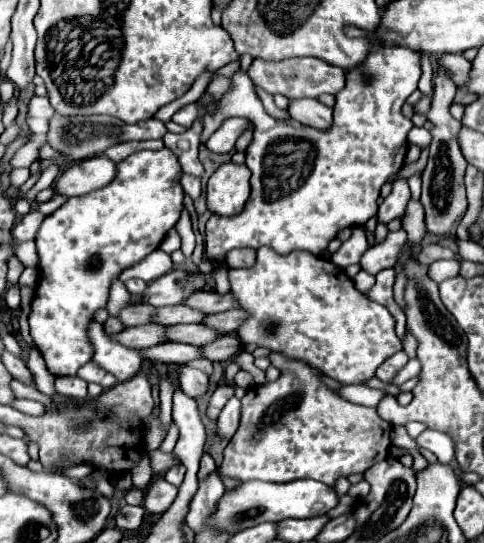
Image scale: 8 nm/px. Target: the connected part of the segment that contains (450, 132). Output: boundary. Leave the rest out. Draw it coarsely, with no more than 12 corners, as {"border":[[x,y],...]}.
{"border":[[437,68],[421,204],[429,234],[463,218],[467,160],[461,122],[449,114],[457,86]]}

